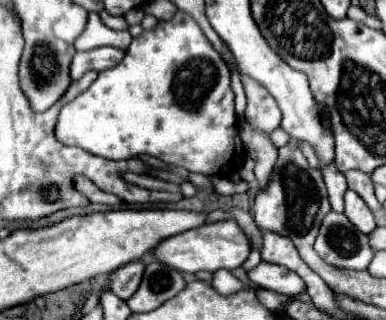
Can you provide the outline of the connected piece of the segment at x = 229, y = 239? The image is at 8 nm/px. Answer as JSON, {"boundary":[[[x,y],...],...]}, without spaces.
{"boundary":[[[229,218],[223,222],[203,224],[199,228],[187,230],[183,234],[175,234],[167,240],[161,240],[161,244],[157,244],[157,248],[153,248],[153,256],[169,268],[175,268],[179,272],[197,274],[201,270],[217,272],[221,268],[225,268],[225,270],[239,268],[245,262],[245,258],[249,256],[249,248],[251,248],[249,238],[237,226],[237,222],[233,218]]]}

